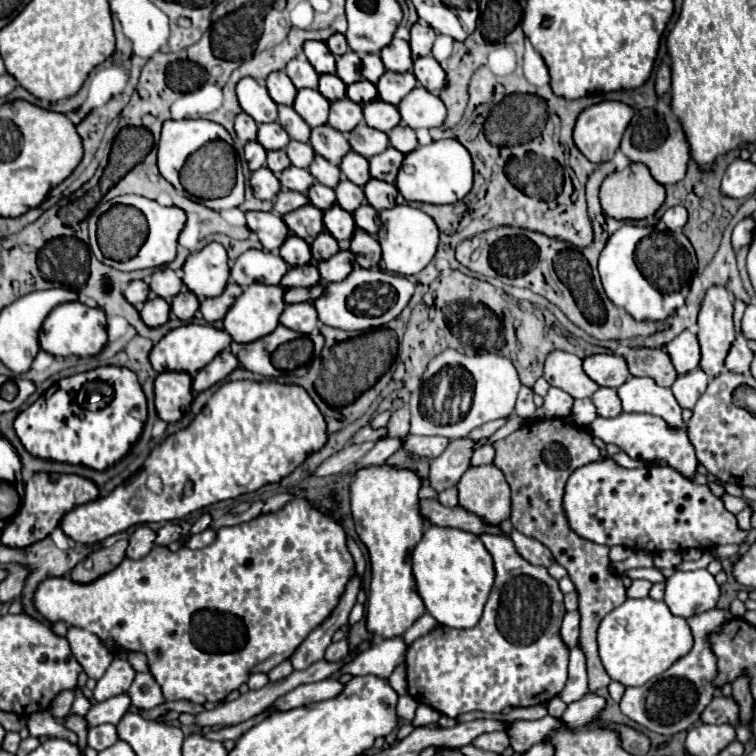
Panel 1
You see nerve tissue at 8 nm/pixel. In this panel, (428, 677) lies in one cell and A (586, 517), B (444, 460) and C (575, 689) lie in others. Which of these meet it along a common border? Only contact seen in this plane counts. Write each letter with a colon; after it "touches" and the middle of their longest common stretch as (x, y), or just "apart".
A: apart
B: apart
C: touches (567, 672)

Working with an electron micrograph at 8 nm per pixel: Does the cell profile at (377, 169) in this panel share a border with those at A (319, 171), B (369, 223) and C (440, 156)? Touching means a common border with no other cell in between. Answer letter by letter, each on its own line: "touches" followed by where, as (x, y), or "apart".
A: apart
B: apart
C: touches (398, 169)

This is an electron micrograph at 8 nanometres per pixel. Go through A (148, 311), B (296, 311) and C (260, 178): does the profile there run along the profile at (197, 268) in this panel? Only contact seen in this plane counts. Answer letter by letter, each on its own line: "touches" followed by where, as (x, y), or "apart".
A: apart
B: apart
C: apart

